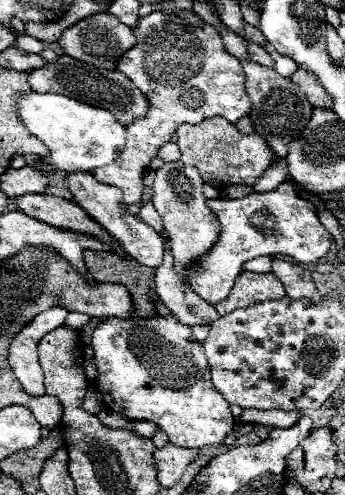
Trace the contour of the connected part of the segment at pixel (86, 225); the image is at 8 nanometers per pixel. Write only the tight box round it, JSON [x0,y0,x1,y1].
[18,194,126,258]

